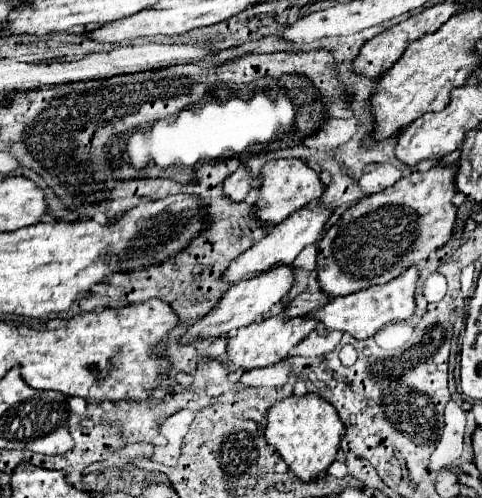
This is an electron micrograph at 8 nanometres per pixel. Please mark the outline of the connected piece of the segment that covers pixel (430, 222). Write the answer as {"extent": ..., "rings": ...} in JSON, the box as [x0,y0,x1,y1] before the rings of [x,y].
{"extent":[317,166,455,296],"rings":[[[435,166],[427,172],[411,172],[379,194],[361,198],[317,246],[317,282],[327,296],[345,296],[375,284],[387,284],[409,266],[447,244],[455,224],[451,198],[455,194],[455,166]]]}

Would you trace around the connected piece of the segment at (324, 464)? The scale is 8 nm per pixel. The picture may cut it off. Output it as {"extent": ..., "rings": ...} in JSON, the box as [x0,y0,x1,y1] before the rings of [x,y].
{"extent":[265,394,345,482],"rings":[[[293,394],[285,400],[275,402],[267,412],[267,426],[265,426],[267,444],[273,446],[279,452],[279,456],[287,462],[287,466],[295,472],[295,476],[305,482],[319,478],[327,472],[327,468],[335,460],[343,434],[345,426],[337,410],[317,394],[305,394],[305,396]]]}

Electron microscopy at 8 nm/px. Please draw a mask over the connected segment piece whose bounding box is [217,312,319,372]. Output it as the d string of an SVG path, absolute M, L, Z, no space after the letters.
M279 312L273 318L267 318L259 324L251 324L245 328L239 328L239 332L235 332L227 338L227 352L223 356L219 356L217 360L229 370L229 372L249 372L255 368L265 368L265 366L273 366L281 360L287 358L289 350L293 346L297 346L309 332L313 332L317 328L319 322L315 322L313 318L293 318L293 320L285 320L285 314Z

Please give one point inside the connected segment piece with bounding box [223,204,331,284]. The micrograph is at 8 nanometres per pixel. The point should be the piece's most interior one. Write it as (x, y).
(280, 247)

